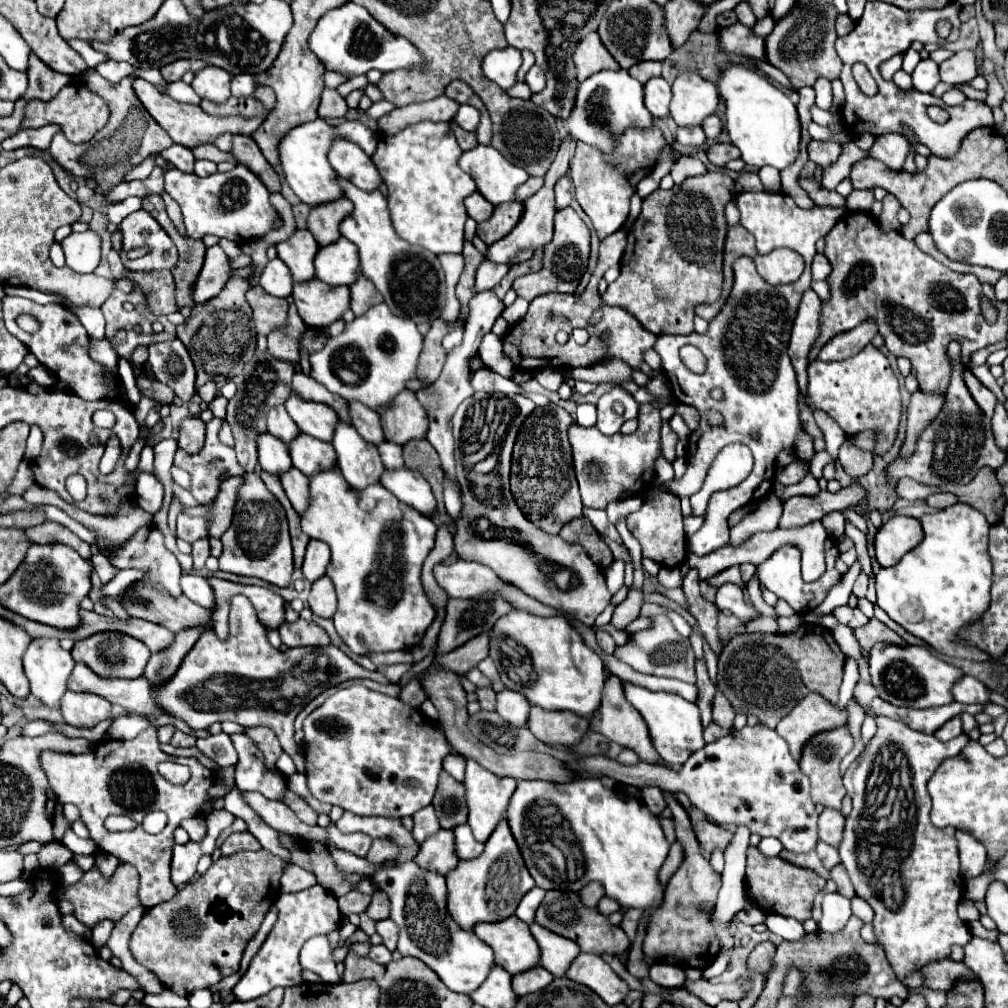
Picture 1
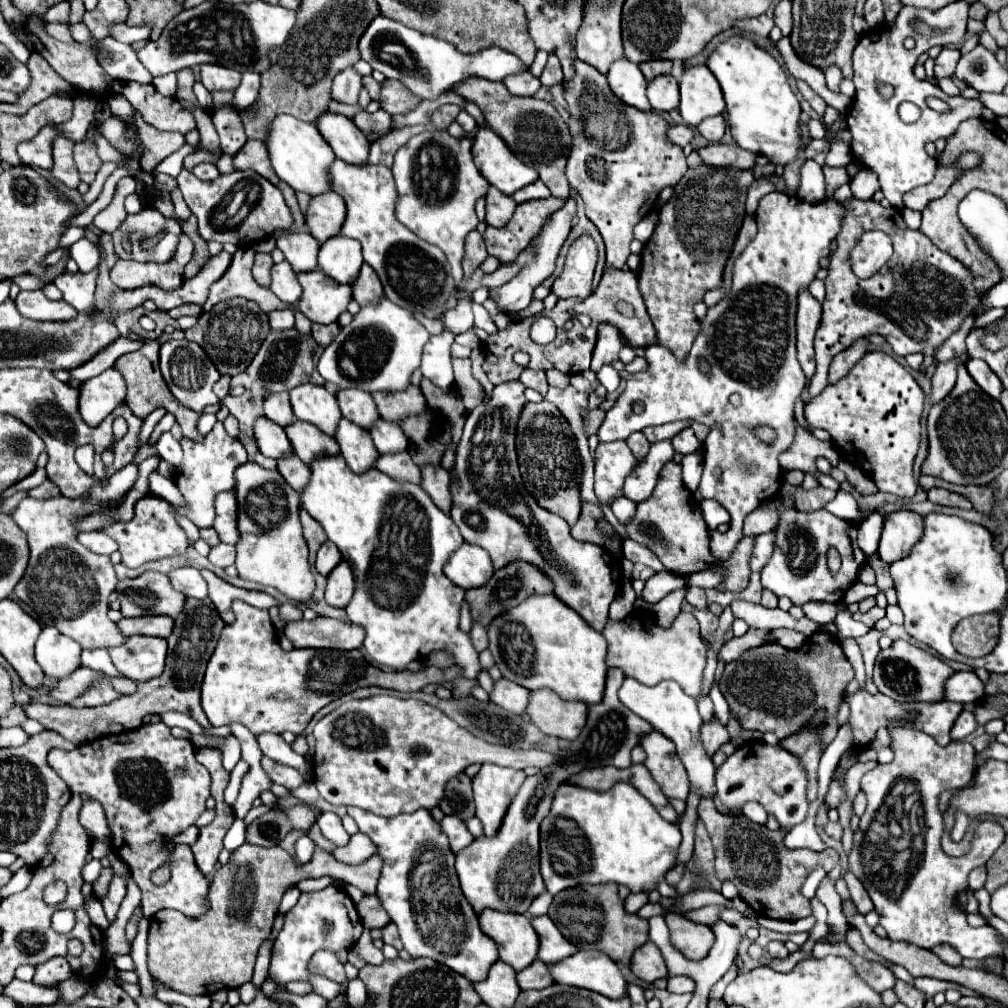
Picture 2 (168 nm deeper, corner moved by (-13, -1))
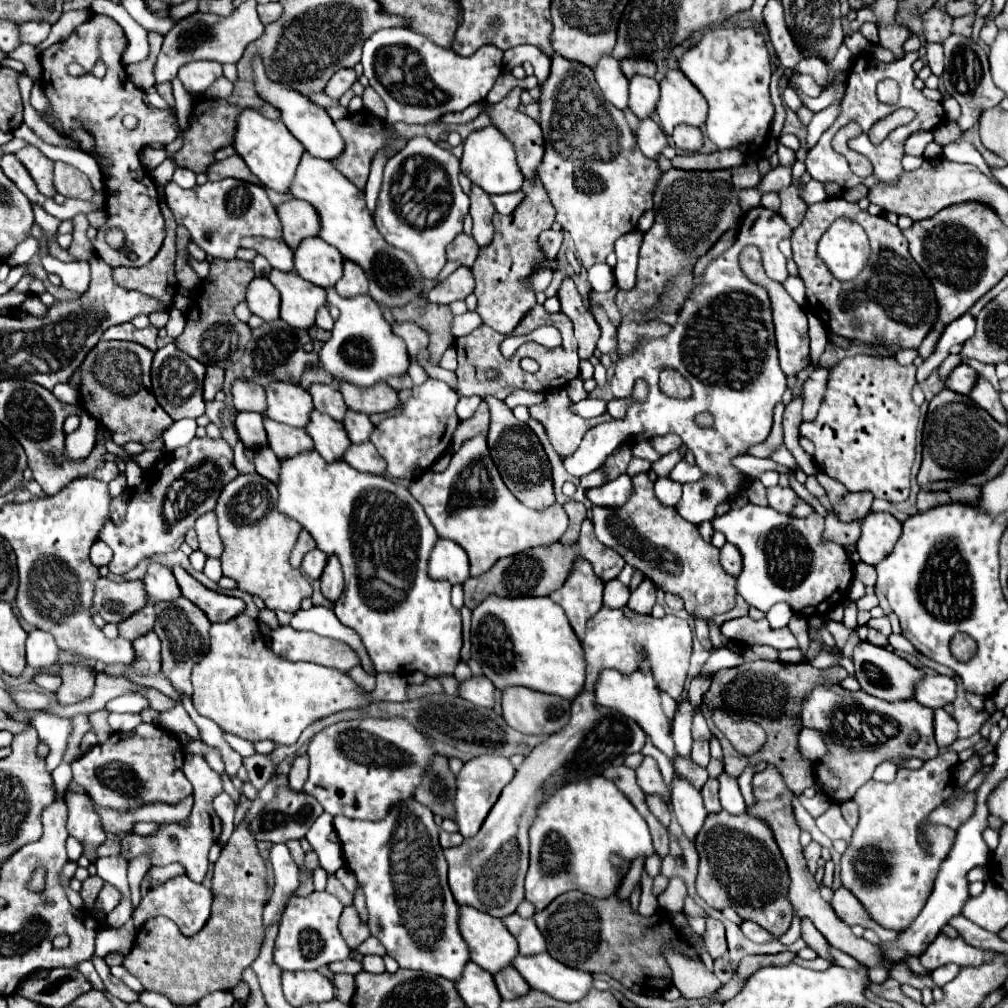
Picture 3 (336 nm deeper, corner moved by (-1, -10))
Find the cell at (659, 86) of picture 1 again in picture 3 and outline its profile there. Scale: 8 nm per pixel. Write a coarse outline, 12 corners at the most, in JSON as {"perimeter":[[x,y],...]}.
{"perimeter":[[647,76],[629,80],[629,110],[651,116],[659,84]]}

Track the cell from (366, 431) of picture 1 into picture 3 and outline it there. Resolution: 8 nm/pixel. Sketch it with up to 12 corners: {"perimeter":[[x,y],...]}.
{"perimeter":[[311,384],[315,410],[343,420],[347,406],[333,384]]}

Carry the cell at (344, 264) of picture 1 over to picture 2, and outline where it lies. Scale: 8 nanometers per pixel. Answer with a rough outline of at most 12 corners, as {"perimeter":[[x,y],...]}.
{"perimeter":[[337,235],[321,245],[319,269],[353,285],[363,255],[357,239]]}

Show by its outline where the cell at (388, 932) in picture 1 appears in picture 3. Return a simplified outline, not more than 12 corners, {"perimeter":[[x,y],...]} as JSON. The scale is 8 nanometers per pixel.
{"perimeter":[[375,936],[359,944],[359,954],[385,956],[385,948]]}

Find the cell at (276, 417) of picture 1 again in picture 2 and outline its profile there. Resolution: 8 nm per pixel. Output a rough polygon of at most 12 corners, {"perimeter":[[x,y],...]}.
{"perimeter":[[287,393],[265,399],[265,417],[281,427],[295,423]]}

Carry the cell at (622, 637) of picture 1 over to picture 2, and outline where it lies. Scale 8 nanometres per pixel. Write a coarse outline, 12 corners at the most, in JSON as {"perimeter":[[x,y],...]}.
{"perimeter":[[555,595],[491,623],[503,677],[597,705],[607,641]]}

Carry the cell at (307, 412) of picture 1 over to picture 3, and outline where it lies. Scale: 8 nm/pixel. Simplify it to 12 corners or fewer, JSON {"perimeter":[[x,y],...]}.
{"perimeter":[[273,382],[265,388],[265,416],[305,428],[313,410],[299,384]]}

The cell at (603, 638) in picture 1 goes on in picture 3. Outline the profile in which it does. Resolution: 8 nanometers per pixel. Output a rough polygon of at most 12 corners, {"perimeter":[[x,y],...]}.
{"perimeter":[[573,700],[479,834],[443,850],[457,904],[497,918],[525,898],[537,806],[641,752],[635,720]]}

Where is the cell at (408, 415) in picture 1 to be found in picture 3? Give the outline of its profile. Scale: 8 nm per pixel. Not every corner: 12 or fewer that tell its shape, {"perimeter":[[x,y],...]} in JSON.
{"perimeter":[[339,382],[347,408],[389,412],[399,404],[387,382],[359,388]]}

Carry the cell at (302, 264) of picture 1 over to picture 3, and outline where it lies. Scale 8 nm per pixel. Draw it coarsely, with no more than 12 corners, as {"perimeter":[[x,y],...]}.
{"perimeter":[[245,238],[277,270],[293,270],[293,250],[283,240]]}

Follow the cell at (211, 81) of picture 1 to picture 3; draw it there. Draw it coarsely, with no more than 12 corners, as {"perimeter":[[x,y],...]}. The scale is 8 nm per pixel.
{"perimeter":[[215,60],[179,68],[179,80],[191,94],[205,92],[223,70]]}

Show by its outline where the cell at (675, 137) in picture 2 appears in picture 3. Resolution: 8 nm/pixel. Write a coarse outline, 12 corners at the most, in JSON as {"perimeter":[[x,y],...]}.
{"perimeter":[[643,118],[635,140],[647,158],[667,146],[667,136],[651,118]]}

